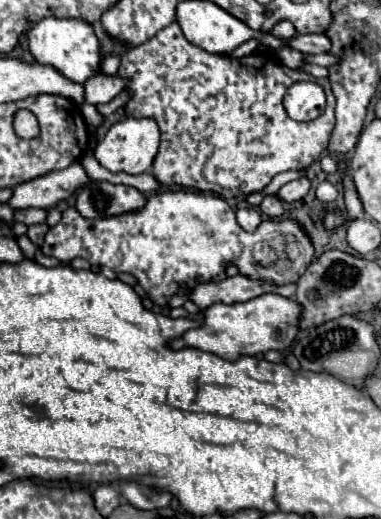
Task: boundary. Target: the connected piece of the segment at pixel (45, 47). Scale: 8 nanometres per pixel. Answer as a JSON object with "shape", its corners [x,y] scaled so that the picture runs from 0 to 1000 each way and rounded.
{"shape":[[[123,31],[102,39],[76,62],[76,96],[113,127],[144,127],[186,158],[223,158],[260,139],[260,77],[244,50],[218,35],[144,35]]]}

